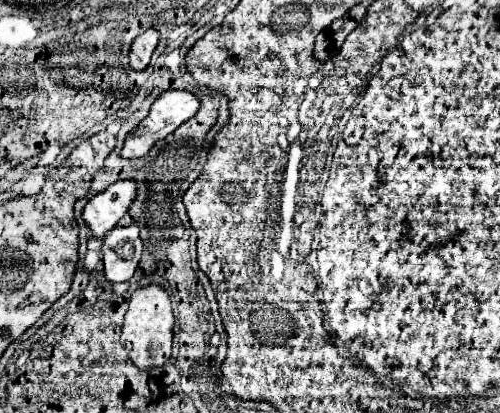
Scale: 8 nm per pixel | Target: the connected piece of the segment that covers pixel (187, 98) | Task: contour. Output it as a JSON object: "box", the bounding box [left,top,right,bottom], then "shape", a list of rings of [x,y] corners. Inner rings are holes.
{"box":[119,90,199,158],"shape":[[[165,90],[161,92],[149,108],[145,120],[141,120],[141,130],[125,138],[119,152],[121,158],[141,158],[151,146],[163,140],[167,134],[175,132],[185,120],[195,116],[199,100],[189,90]]]}

